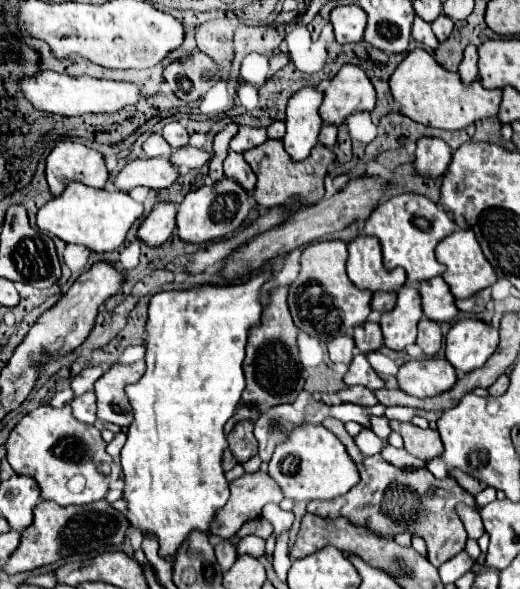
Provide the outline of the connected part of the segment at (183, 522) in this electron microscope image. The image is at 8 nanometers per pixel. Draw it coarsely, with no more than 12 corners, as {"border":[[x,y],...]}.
{"border":[[270,273],[162,291],[126,387],[128,521],[176,557],[228,501]]}

